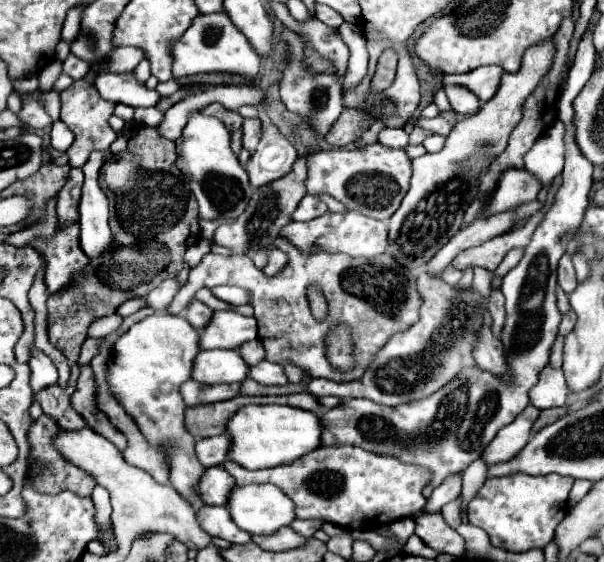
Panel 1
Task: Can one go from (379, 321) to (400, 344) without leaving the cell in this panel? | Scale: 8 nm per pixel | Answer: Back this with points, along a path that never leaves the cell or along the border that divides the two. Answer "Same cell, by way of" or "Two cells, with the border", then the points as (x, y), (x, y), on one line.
Two cells, with the border (376, 359), (376, 354), (384, 349), (385, 343), (388, 343), (388, 340), (393, 335), (409, 330), (409, 327), (414, 326), (417, 322)

